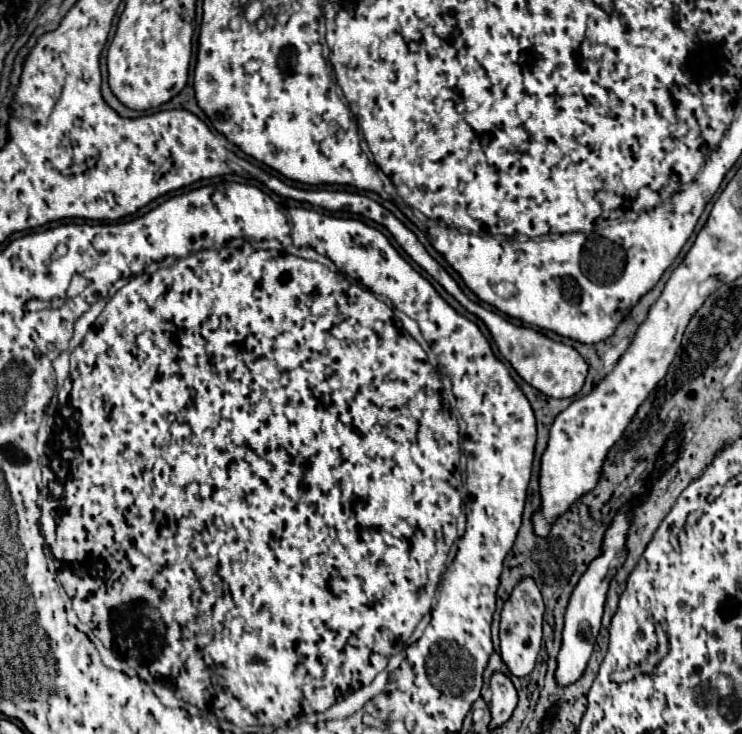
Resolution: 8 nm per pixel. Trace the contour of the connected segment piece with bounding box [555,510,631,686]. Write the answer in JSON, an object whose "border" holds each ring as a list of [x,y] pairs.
{"border":[[[621,510],[615,516],[611,528],[605,534],[603,554],[591,562],[591,566],[581,576],[579,584],[575,586],[575,590],[571,594],[571,600],[569,600],[569,606],[567,606],[567,612],[565,612],[563,644],[561,644],[561,650],[557,654],[555,680],[557,680],[559,686],[569,686],[569,684],[577,682],[581,678],[581,674],[585,672],[585,668],[587,668],[587,662],[593,654],[595,638],[597,638],[599,628],[601,628],[601,616],[603,616],[603,606],[605,606],[605,596],[607,596],[609,582],[625,562],[625,536],[627,536],[629,524],[631,524],[631,518],[627,516],[625,510]]]}

